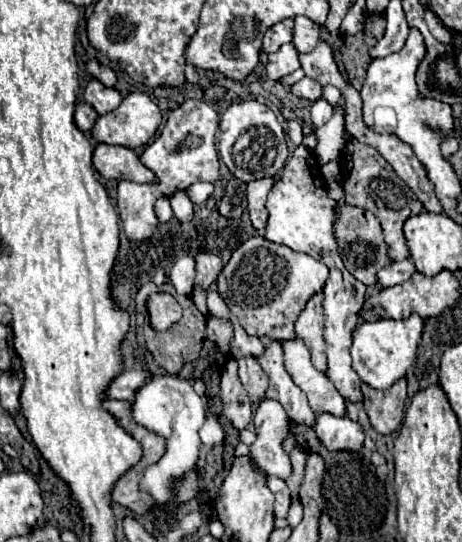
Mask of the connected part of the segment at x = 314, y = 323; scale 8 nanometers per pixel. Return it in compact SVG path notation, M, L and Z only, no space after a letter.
M317 292L309 298L303 312L295 320L295 334L305 342L311 352L311 362L317 370L327 370L325 340L323 340L323 292Z

